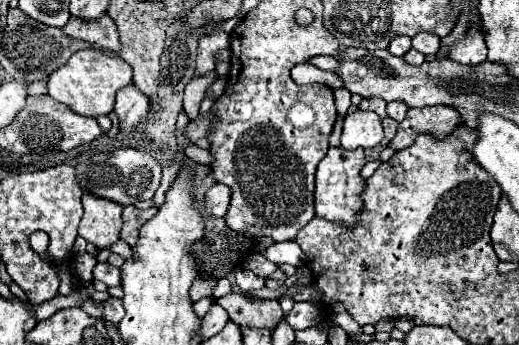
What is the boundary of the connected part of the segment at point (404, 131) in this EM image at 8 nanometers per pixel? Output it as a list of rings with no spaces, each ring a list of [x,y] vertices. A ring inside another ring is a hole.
[[[448,106],[432,108],[410,108],[404,122],[400,122],[396,136],[390,140],[392,148],[408,148],[414,144],[418,134],[430,134],[438,140],[444,140],[460,126],[460,116]]]

